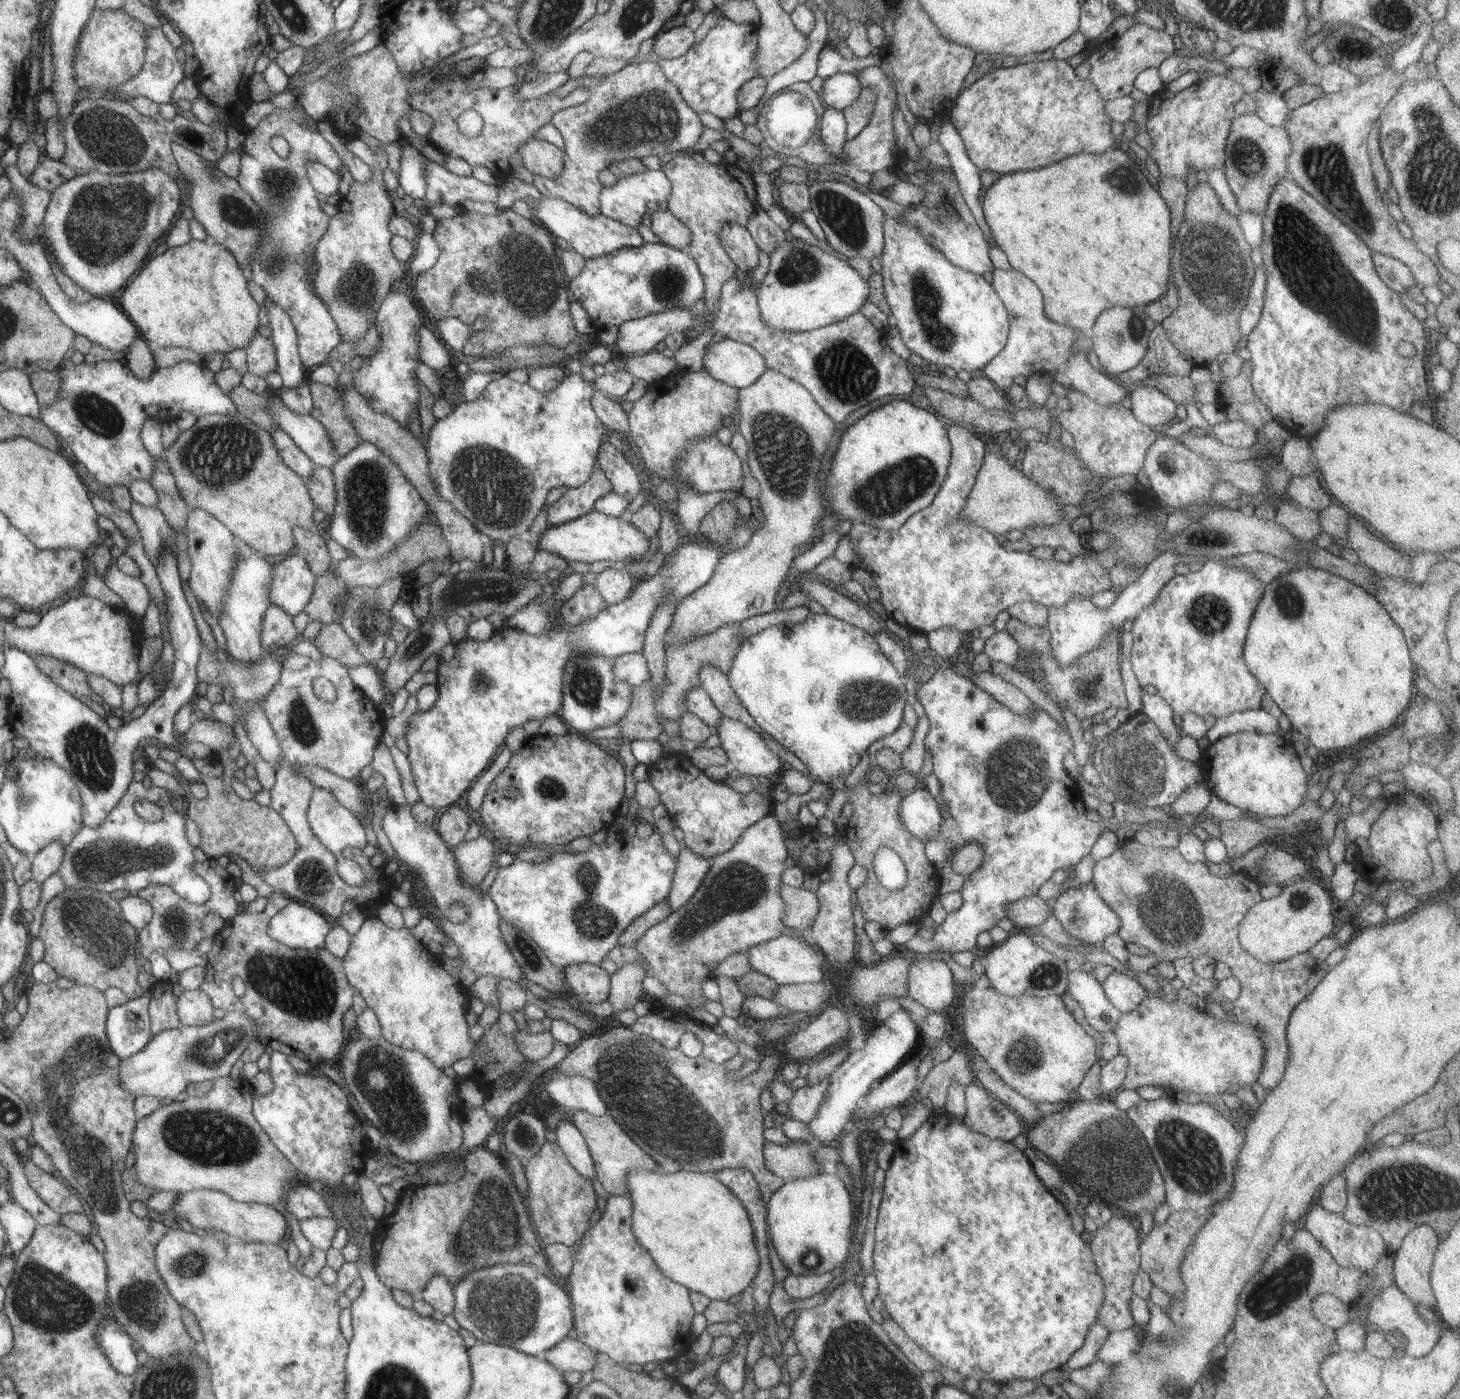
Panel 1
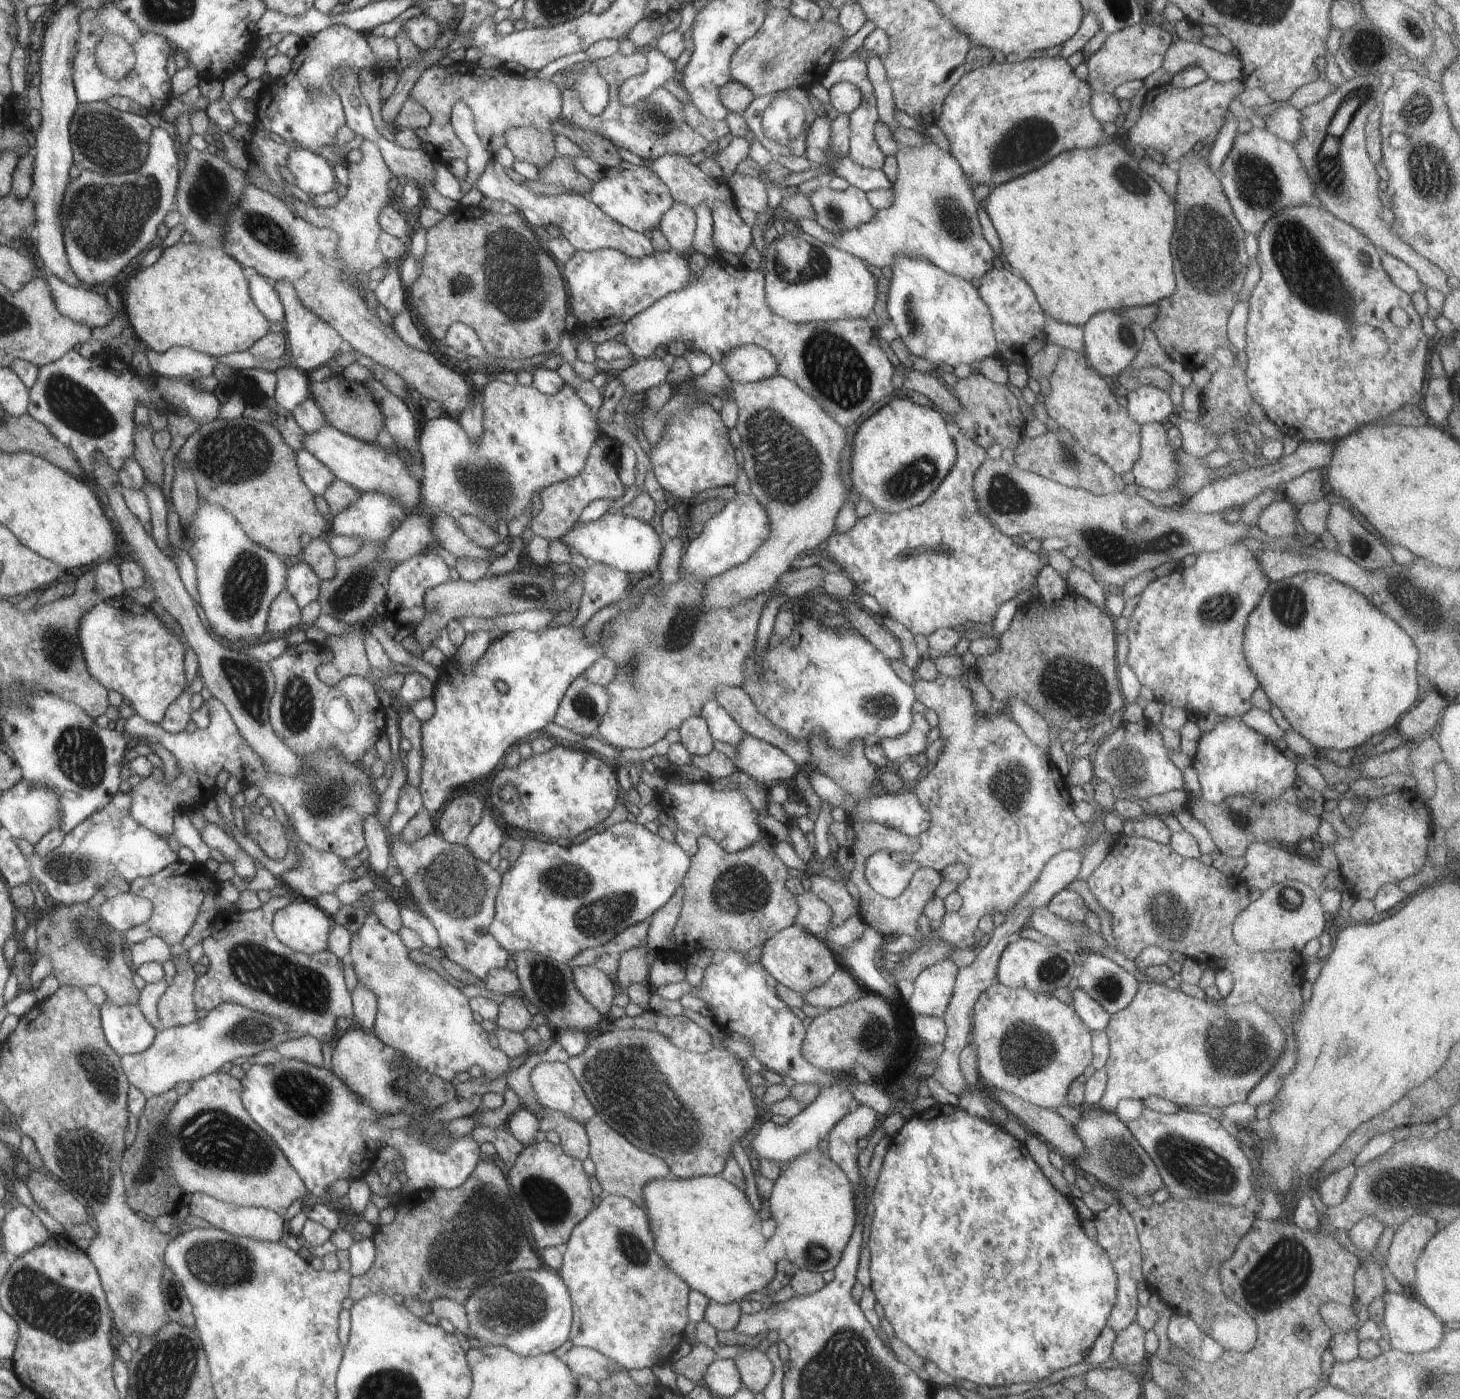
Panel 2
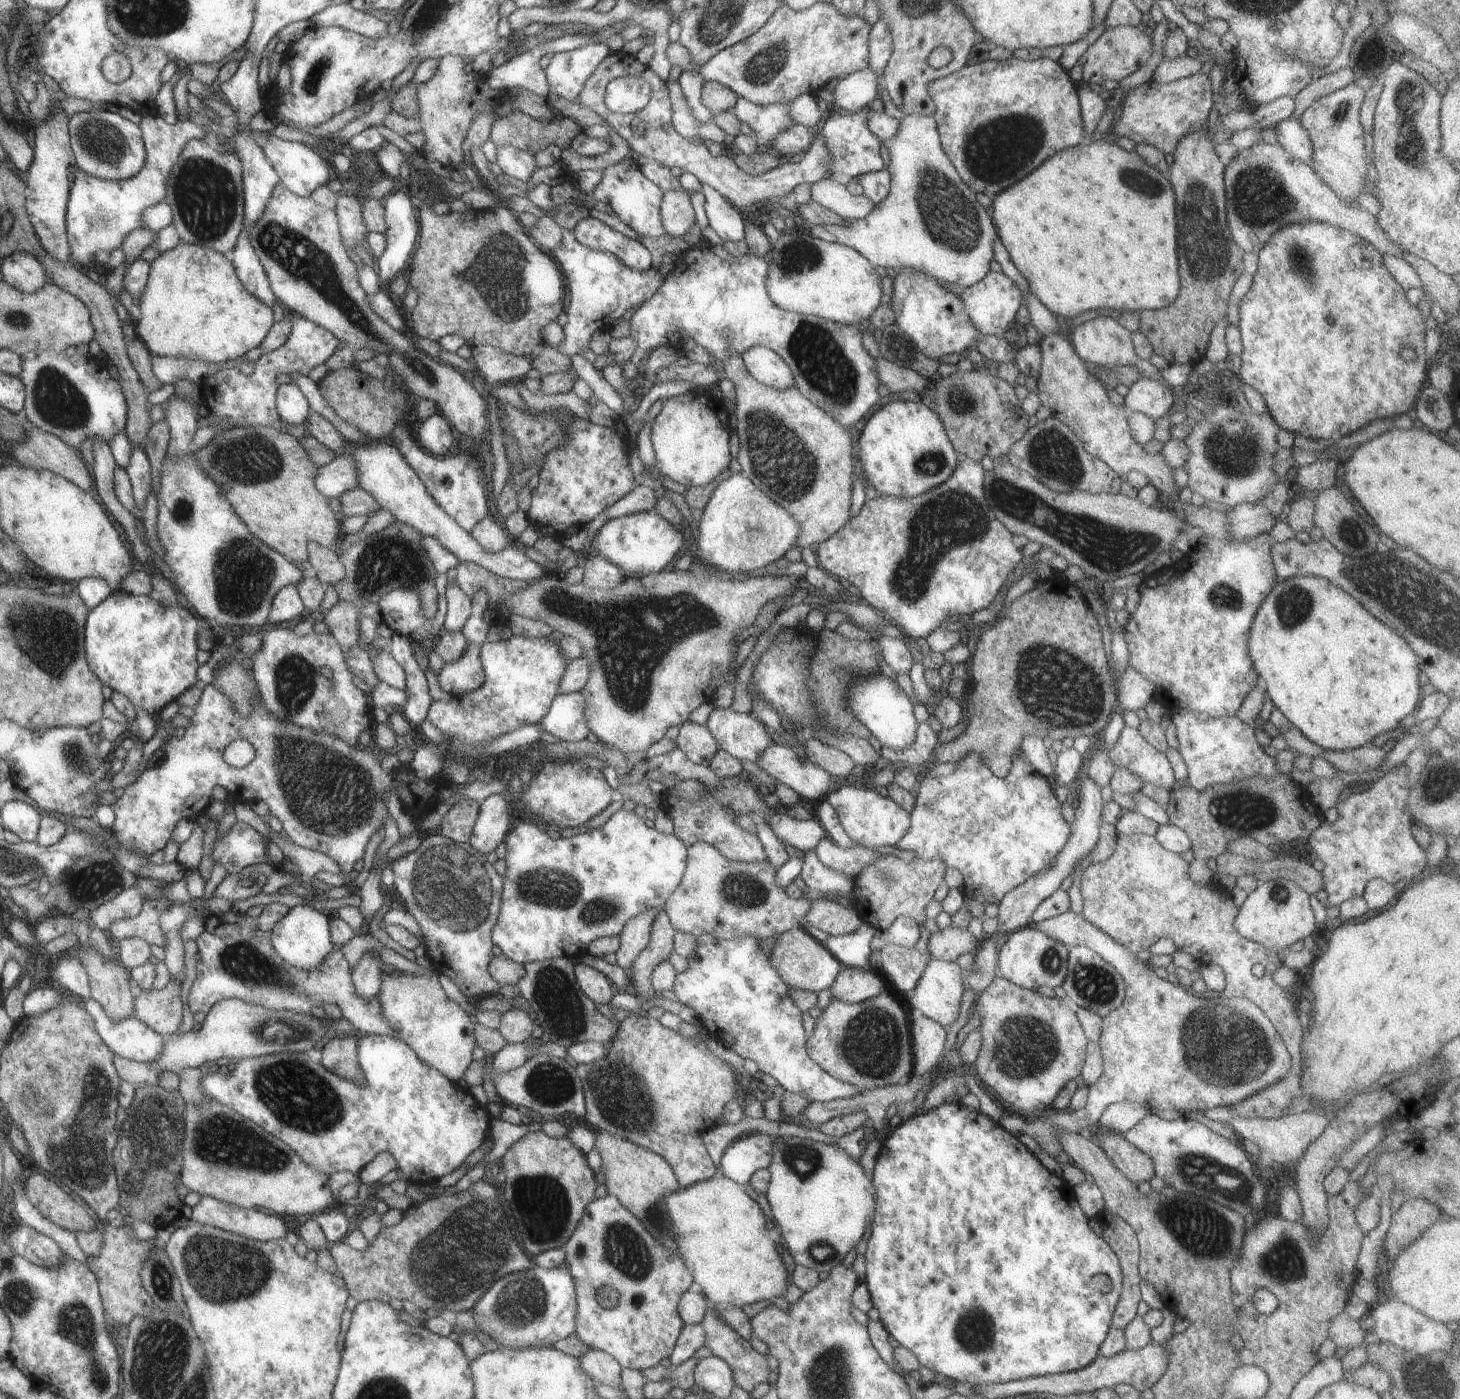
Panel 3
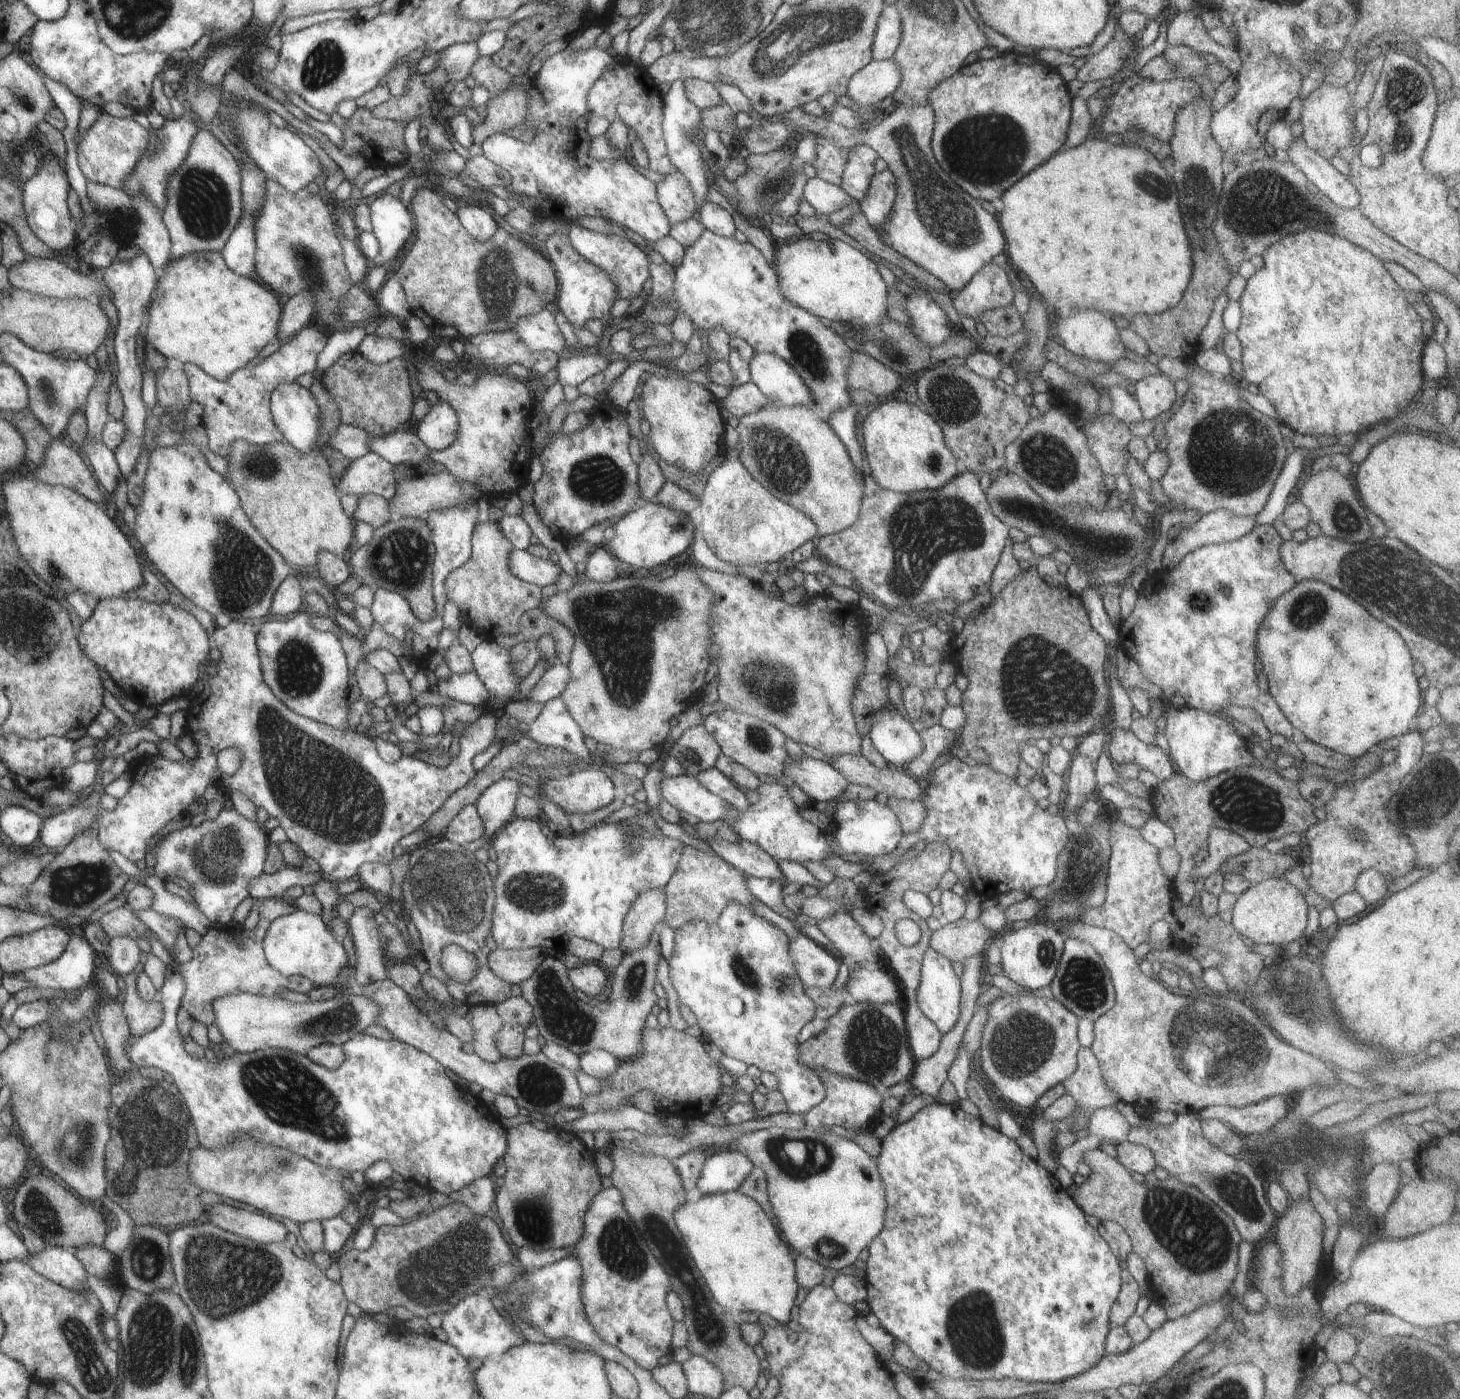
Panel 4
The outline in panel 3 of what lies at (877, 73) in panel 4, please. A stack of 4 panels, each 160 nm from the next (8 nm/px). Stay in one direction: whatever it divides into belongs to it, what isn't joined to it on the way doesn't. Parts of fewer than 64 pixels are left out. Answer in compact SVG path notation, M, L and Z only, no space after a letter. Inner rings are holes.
M872 69L854 71L839 81L833 88L834 110L853 113L878 98L878 86L882 85L882 78Z

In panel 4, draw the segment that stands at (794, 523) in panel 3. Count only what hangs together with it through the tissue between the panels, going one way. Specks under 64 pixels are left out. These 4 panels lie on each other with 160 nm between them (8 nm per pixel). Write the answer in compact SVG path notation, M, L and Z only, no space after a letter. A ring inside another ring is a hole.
M726 459L716 467L702 492L701 535L718 558L735 566L766 566L786 559L796 548L817 539L816 524L794 506L774 498L746 470L742 460Z

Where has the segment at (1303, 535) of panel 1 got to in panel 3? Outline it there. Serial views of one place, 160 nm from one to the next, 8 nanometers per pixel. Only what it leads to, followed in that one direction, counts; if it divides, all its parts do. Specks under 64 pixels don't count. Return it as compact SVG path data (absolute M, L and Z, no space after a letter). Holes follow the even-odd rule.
M1260 502L1258 503L1244 503L1243 505L1236 505L1230 510L1224 511L1229 518L1229 534L1232 538L1239 540L1251 539L1260 535L1268 535L1278 521L1282 518L1277 518Z

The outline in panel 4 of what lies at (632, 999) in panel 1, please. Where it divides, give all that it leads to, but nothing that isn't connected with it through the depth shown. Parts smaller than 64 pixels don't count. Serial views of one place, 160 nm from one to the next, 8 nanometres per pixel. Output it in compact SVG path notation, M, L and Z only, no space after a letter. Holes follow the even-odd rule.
M665 888L658 890L644 890L636 898L635 905L627 913L623 922L622 951L638 951L650 939L650 934L665 923L666 892Z

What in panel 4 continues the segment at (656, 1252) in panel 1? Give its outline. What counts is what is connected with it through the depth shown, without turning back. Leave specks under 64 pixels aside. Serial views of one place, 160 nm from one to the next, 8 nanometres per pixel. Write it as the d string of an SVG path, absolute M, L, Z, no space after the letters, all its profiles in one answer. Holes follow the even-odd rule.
M738 1191L708 1194L676 1210L675 1224L716 1303L734 1313L754 1312L766 1314L779 1324L790 1322L790 1313L799 1287L796 1282L795 1253L782 1238L773 1217L768 1217L758 1202Z

